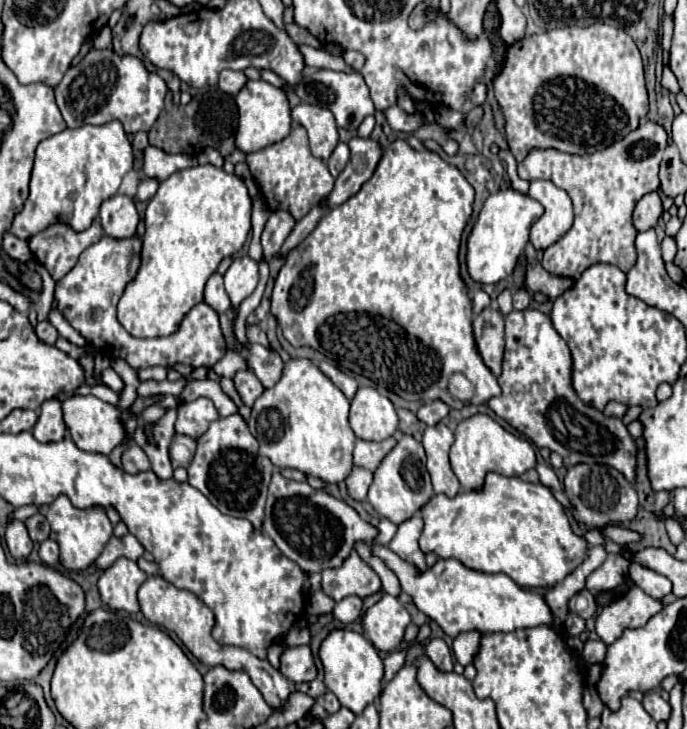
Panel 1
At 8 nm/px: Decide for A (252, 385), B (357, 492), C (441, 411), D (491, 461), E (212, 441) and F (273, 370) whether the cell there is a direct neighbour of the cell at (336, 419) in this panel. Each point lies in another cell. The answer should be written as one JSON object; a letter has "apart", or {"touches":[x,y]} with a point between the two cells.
{"A":{"touches":[257,397]},"B":{"touches":[349,473]},"C":"apart","D":"apart","E":{"touches":[265,456]},"F":{"touches":[279,379]}}

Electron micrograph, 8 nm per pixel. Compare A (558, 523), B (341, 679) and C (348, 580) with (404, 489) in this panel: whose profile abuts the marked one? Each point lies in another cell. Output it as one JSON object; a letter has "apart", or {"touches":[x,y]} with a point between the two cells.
{"A":{"touches":[426,503]},"B":"apart","C":"apart"}

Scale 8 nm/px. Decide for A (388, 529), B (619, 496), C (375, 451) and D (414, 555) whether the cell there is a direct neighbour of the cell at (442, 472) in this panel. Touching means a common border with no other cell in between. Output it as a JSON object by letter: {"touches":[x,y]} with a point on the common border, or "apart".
{"A":"apart","B":"apart","C":"apart","D":"apart"}

